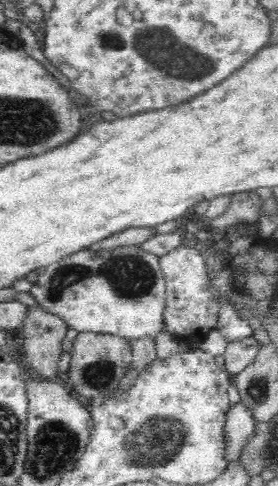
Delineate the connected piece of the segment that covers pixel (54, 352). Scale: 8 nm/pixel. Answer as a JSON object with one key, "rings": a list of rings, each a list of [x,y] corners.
{"rings":[[[39,304],[29,305],[22,325],[24,329],[24,363],[39,378],[56,379],[62,340],[66,338],[69,325],[56,314],[44,311]]]}

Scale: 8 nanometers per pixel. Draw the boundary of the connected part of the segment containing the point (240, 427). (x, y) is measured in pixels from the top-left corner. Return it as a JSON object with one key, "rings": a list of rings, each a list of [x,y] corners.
{"rings":[[[242,400],[230,404],[226,410],[224,450],[222,450],[222,457],[226,459],[226,467],[240,462],[241,454],[256,432],[257,422],[252,409],[242,403]]]}

